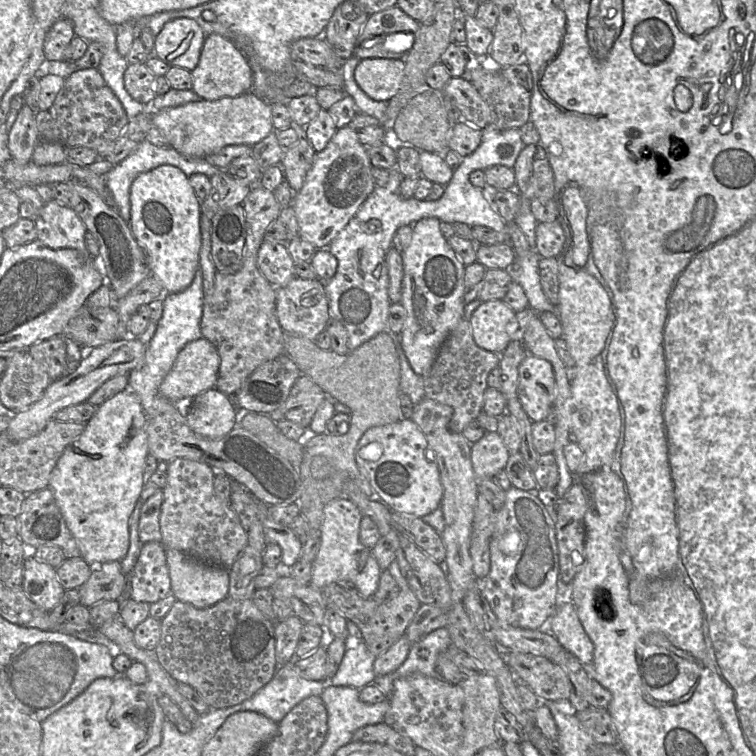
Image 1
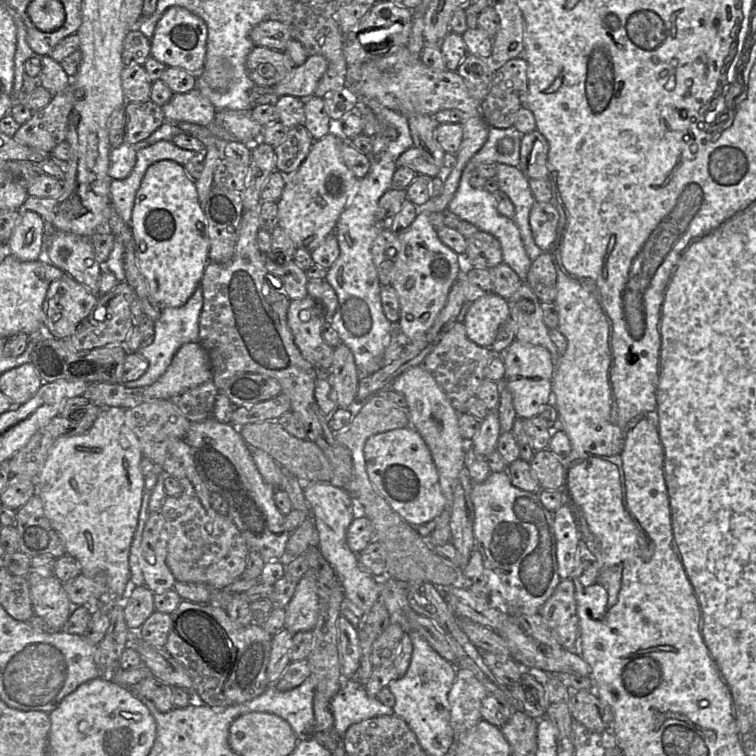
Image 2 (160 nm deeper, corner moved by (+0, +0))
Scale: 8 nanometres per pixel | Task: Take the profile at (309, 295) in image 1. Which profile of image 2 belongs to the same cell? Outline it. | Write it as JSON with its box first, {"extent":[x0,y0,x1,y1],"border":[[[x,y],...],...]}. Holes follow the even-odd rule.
{"extent":[287,297,334,371],"border":[[[312,297],[289,302],[287,324],[302,356],[318,371],[327,371],[332,365],[334,348],[321,336],[326,322],[323,308]]]}

